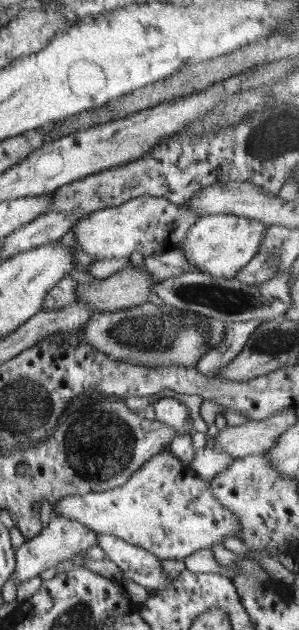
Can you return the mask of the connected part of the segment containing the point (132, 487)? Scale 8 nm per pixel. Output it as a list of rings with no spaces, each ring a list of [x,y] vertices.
[[[168,450],[151,457],[123,486],[103,492],[64,496],[53,507],[57,517],[78,520],[95,532],[111,534],[165,560],[184,560],[198,550],[211,550],[213,544],[222,544],[227,536],[240,536],[242,528],[236,514],[223,506],[212,493],[210,481],[195,477],[193,470]]]

